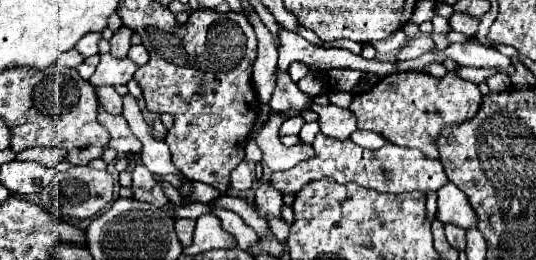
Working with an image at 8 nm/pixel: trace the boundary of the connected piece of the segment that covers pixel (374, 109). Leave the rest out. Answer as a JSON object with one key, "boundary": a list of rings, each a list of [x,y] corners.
{"boundary":[[[457,70],[447,72],[443,78],[435,78],[425,72],[397,72],[381,78],[373,88],[355,94],[349,110],[357,118],[361,130],[373,130],[383,134],[391,144],[423,150],[425,156],[437,158],[435,136],[447,124],[461,124],[475,116],[481,104],[481,92],[477,84],[459,78]]]}

